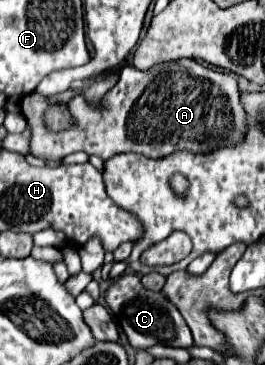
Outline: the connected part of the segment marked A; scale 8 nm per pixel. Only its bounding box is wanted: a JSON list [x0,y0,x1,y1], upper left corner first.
[22,59,246,159]

